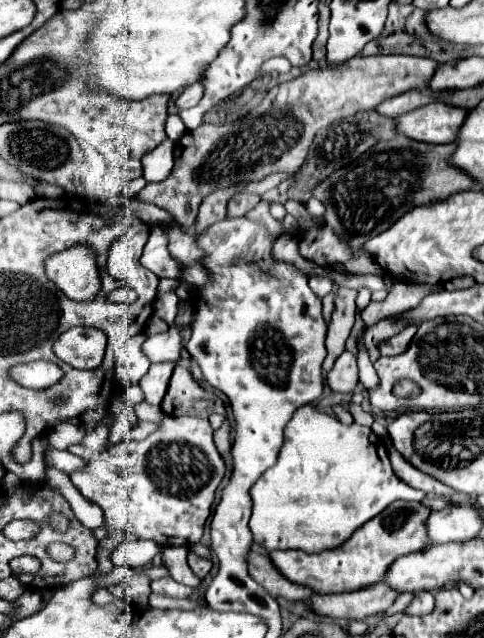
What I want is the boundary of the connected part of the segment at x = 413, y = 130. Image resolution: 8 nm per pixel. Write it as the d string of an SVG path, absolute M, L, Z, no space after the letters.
M433 101L395 119L395 129L413 141L453 143L467 111L461 107Z

